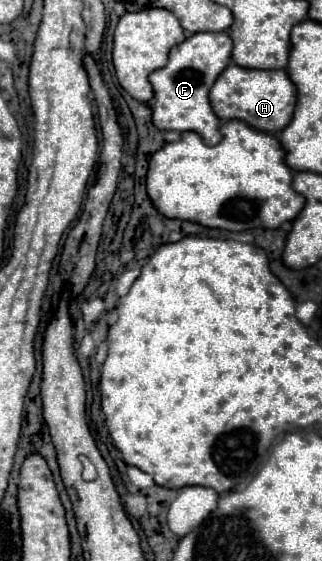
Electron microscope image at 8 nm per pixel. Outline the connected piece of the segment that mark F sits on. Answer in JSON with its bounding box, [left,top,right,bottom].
[149,31,231,145]

